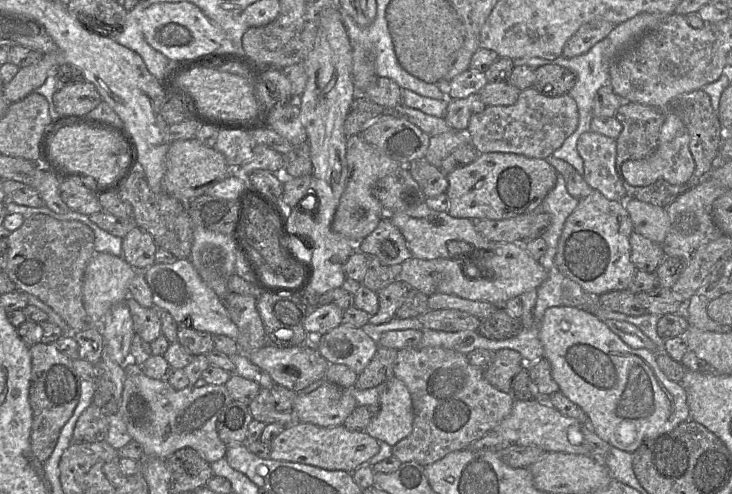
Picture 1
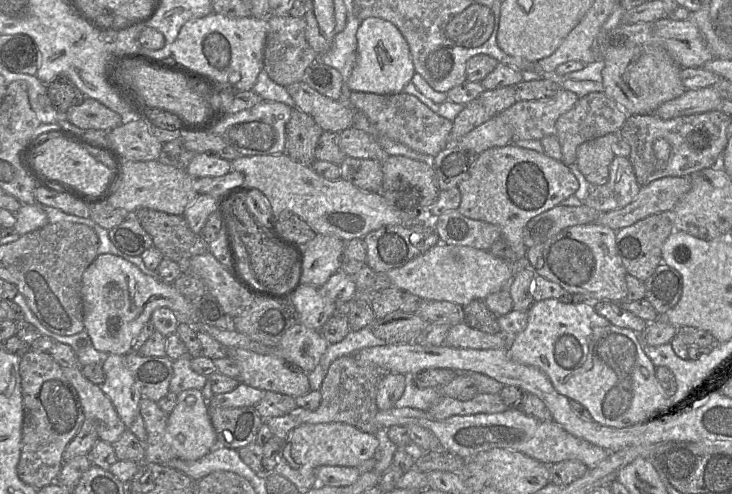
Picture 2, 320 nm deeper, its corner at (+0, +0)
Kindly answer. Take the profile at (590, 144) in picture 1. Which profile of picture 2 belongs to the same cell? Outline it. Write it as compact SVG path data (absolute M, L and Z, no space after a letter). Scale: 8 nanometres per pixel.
M615 156L610 165L608 182L592 187L583 203L602 213L621 209L636 198L640 187L628 157Z

